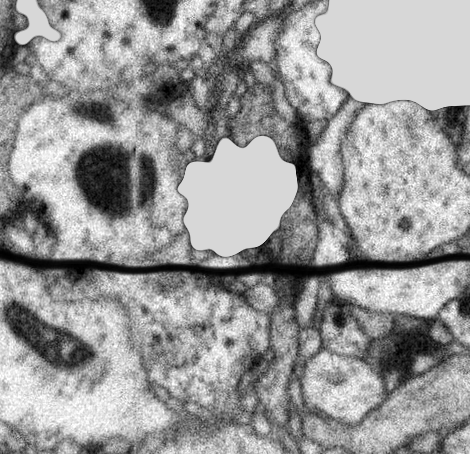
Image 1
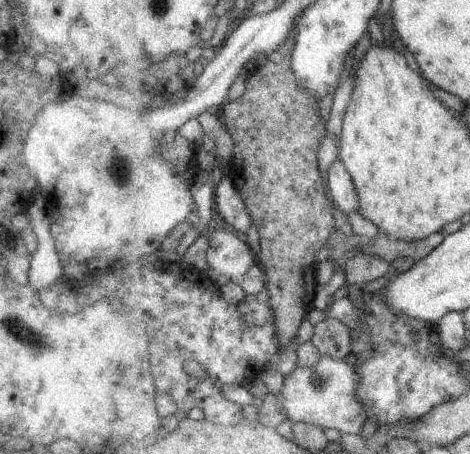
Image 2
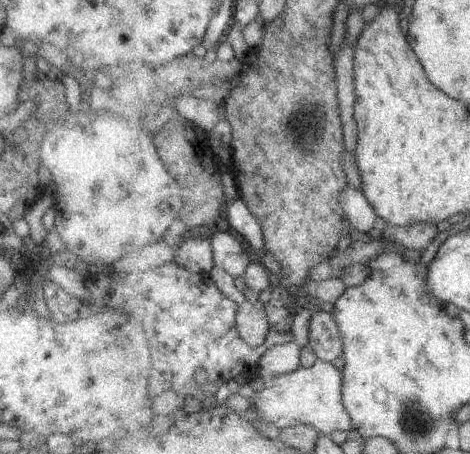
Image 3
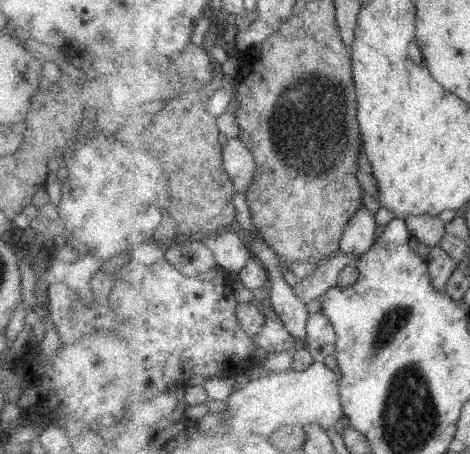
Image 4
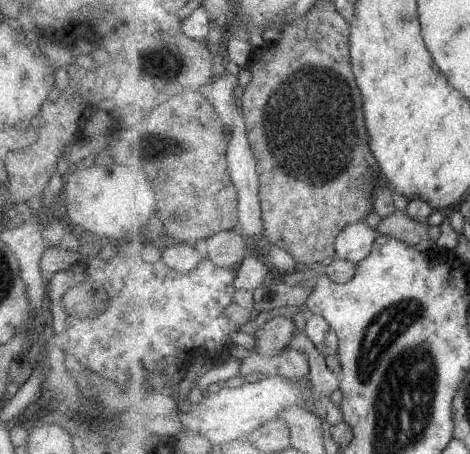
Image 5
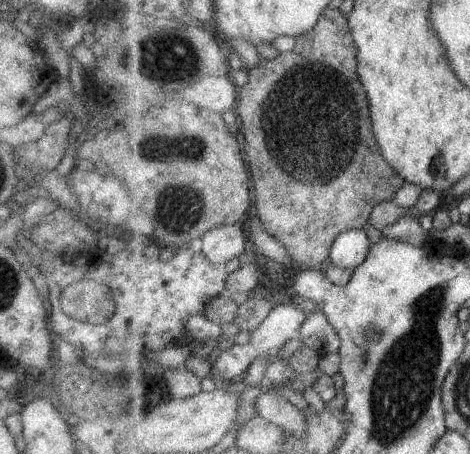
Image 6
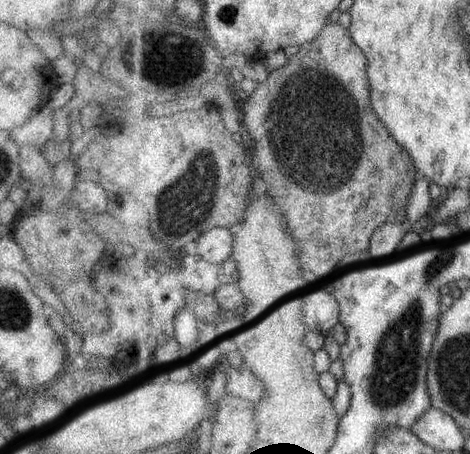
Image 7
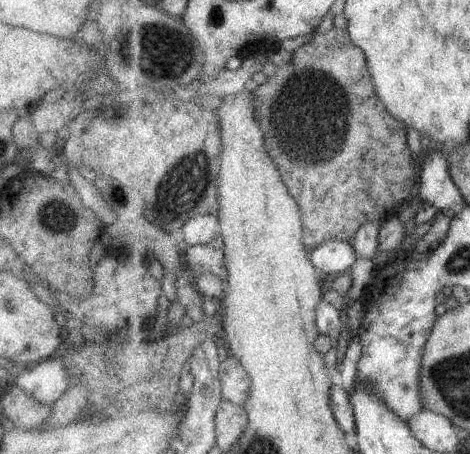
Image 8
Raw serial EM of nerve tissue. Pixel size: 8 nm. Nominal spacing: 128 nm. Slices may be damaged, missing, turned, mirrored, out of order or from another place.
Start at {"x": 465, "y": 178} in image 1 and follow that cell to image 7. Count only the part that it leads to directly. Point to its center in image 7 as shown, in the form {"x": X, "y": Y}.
{"x": 405, "y": 12}

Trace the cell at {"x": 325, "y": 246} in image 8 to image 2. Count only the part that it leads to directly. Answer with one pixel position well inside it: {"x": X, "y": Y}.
{"x": 343, "y": 190}

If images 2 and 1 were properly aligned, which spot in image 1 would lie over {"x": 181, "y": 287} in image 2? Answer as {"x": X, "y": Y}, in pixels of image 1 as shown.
{"x": 181, "y": 276}

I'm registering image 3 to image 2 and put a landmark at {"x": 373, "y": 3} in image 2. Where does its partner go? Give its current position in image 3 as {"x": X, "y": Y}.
{"x": 373, "y": 3}

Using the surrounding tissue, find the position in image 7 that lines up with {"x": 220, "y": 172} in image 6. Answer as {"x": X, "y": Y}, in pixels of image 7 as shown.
{"x": 224, "y": 181}

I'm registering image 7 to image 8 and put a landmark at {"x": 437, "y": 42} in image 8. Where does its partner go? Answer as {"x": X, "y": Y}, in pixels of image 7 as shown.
{"x": 440, "y": 48}

